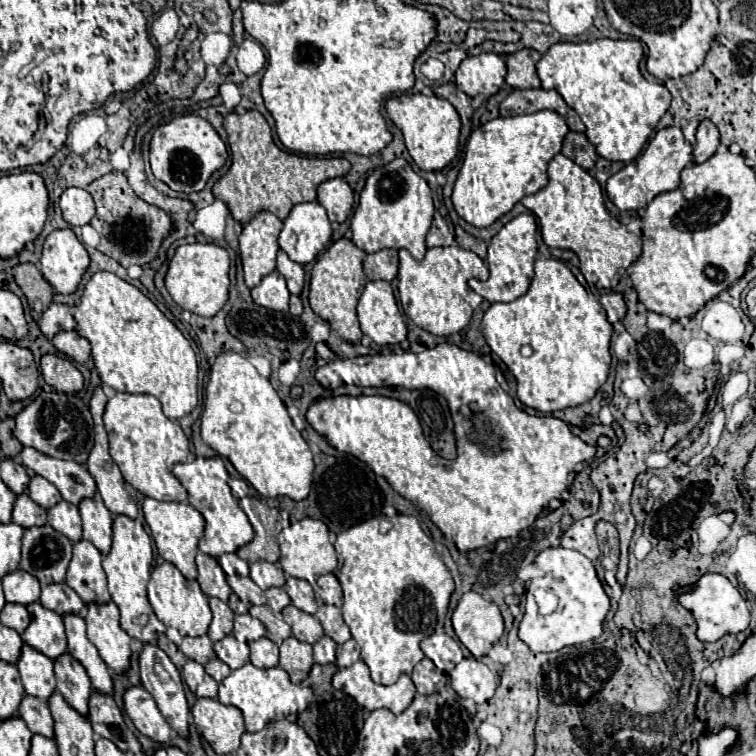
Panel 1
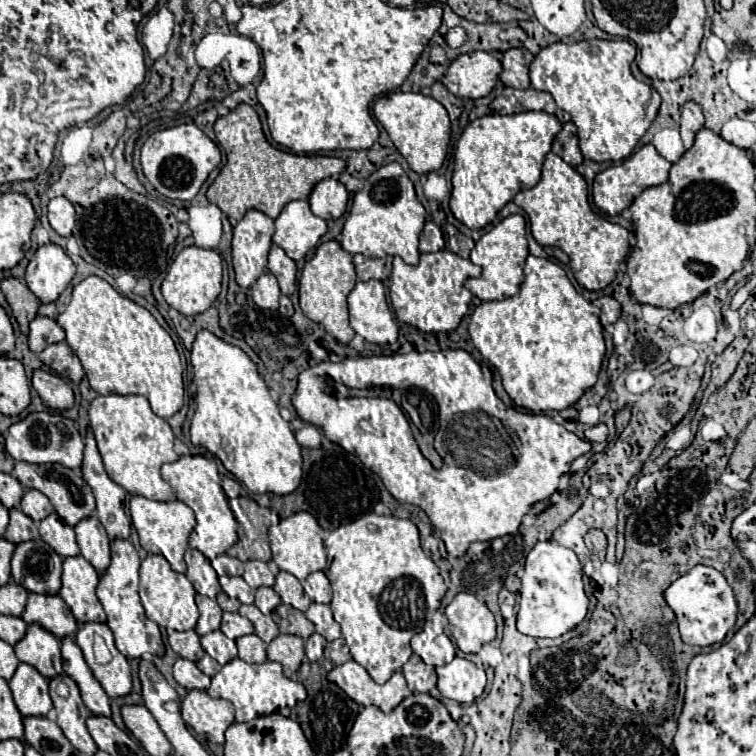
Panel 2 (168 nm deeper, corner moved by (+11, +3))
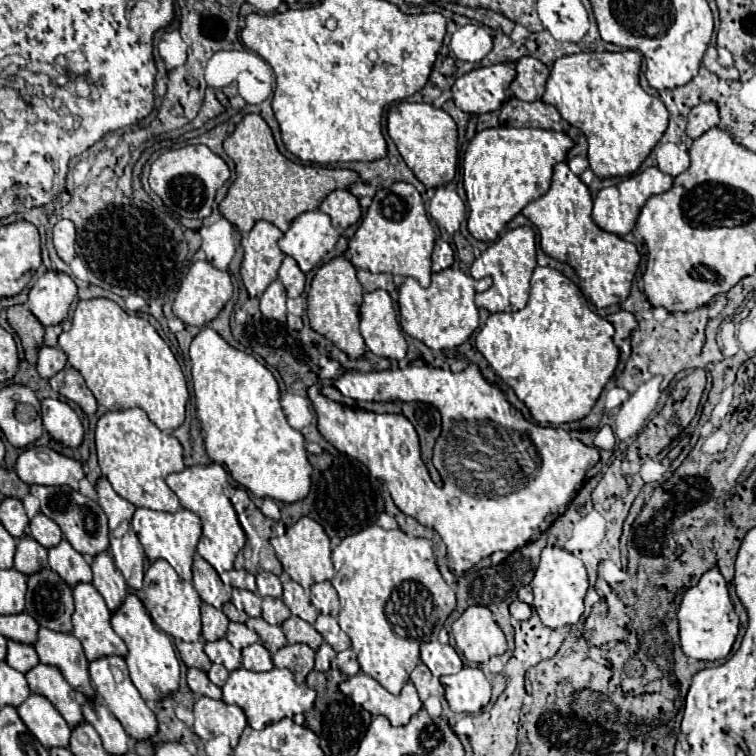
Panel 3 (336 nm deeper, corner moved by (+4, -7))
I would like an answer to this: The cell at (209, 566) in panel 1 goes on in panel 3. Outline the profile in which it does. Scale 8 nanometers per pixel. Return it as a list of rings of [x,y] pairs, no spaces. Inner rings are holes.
[[[198,554],[194,556],[192,572],[194,572],[194,580],[192,580],[194,588],[198,590],[200,598],[206,604],[210,604],[214,608],[222,608],[222,604],[226,604],[230,600],[230,592],[224,588],[218,572]]]

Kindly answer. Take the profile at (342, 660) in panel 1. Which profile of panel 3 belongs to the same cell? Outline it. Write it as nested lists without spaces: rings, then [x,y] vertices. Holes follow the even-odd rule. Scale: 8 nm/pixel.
[[[348,648],[348,650],[344,650],[344,652],[337,653],[335,663],[337,667],[340,668],[340,672],[344,672],[346,676],[356,676],[356,674],[358,674],[358,670],[360,670],[358,660],[356,660],[356,654],[354,654],[354,650],[352,650],[352,648]]]

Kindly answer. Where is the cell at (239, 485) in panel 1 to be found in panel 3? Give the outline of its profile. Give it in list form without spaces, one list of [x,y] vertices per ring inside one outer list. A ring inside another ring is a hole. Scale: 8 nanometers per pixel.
[[[236,489],[230,500],[238,514],[245,511],[251,502],[248,492],[244,489]]]

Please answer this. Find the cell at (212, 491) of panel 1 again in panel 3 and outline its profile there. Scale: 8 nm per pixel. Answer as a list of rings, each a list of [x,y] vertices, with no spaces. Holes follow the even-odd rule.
[[[211,462],[207,465],[186,467],[178,474],[170,474],[166,484],[180,498],[182,506],[194,512],[202,520],[202,538],[198,542],[198,554],[216,568],[218,574],[232,570],[236,554],[244,548],[246,534],[238,522],[238,515],[229,498],[228,473],[220,465]]]

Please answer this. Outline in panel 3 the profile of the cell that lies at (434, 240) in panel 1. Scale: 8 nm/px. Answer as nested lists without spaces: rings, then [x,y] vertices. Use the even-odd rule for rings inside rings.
[[[438,238],[436,240],[436,246],[434,246],[434,252],[432,252],[432,270],[438,272],[438,270],[444,270],[448,266],[452,266],[454,262],[454,250],[446,240]]]

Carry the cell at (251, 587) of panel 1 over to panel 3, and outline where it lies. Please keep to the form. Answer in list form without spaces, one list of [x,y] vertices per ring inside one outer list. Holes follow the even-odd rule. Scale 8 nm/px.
[[[240,590],[240,594],[242,594],[242,604],[244,604],[244,612],[248,614],[248,616],[260,616],[260,602],[262,602],[262,598],[260,596],[256,596],[254,592],[250,592],[250,590]]]

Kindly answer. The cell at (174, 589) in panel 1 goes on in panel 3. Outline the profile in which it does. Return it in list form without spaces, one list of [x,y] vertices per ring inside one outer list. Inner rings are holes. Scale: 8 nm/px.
[[[156,560],[144,574],[144,596],[146,596],[146,608],[152,616],[152,620],[164,630],[168,636],[184,640],[184,642],[196,642],[200,640],[200,596],[192,582],[182,580],[176,570],[166,560]]]

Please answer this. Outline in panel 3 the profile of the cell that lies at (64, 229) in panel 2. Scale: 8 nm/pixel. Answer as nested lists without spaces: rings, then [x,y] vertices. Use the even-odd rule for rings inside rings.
[[[58,220],[56,226],[54,226],[54,246],[56,246],[56,252],[58,256],[64,260],[64,262],[70,262],[74,258],[74,244],[76,244],[76,228],[74,228],[74,222],[72,220]]]

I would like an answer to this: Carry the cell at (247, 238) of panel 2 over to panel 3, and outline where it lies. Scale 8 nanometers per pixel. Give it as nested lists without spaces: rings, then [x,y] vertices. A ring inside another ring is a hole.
[[[264,220],[256,222],[254,228],[242,236],[244,258],[240,274],[248,294],[254,298],[258,298],[276,280],[278,268],[284,258],[282,250],[278,248],[280,238],[282,232],[274,224]]]

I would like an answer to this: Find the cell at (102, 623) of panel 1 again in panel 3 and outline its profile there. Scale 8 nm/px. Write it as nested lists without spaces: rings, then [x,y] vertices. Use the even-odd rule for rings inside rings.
[[[120,656],[96,658],[96,662],[90,662],[88,670],[90,670],[90,680],[92,680],[92,684],[96,686],[98,696],[102,698],[102,702],[108,706],[108,710],[120,720],[120,724],[124,726],[124,730],[126,730],[134,740],[144,740],[144,738],[148,738],[148,736],[152,736],[152,734],[156,732],[156,718],[154,718],[154,712],[148,708],[146,700],[140,696],[140,692],[136,690],[136,686],[134,686],[132,680],[128,678],[128,670],[124,658]]]

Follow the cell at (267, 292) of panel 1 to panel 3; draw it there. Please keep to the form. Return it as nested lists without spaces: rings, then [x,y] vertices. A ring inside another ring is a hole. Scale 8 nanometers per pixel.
[[[274,280],[260,298],[260,312],[266,318],[286,322],[286,290],[280,280]]]

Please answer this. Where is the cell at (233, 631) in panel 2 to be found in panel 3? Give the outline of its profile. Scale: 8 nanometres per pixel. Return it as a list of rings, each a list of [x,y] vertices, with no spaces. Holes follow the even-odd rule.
[[[230,622],[226,638],[238,650],[242,650],[242,648],[254,644],[254,642],[260,642],[260,638],[258,638],[258,634],[254,630],[250,630],[246,624],[236,624],[236,622]]]

